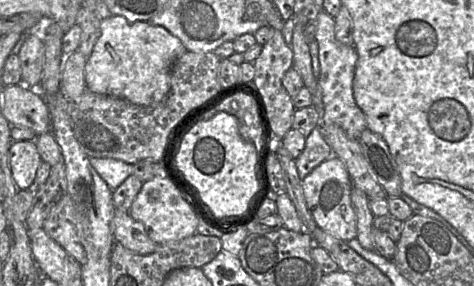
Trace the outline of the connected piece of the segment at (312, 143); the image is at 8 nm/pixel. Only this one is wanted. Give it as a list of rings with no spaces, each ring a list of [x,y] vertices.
[[[317,125],[306,137],[305,148],[295,159],[300,179],[303,180],[315,167],[331,156],[335,155]]]

